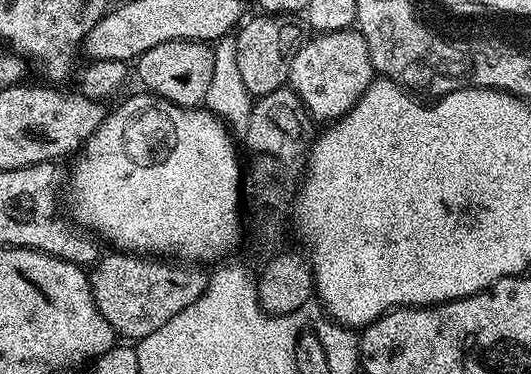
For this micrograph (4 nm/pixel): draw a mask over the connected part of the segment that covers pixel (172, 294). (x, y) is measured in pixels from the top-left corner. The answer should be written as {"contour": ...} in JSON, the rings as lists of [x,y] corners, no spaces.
{"contour":[[[111,252],[108,258],[90,267],[89,283],[95,307],[105,320],[109,320],[116,335],[123,337],[124,334],[127,340],[149,336],[149,332],[157,332],[165,320],[173,320],[181,308],[189,308],[189,304],[203,294],[208,279],[199,271],[202,269],[188,268],[183,264],[170,266],[167,262],[170,261],[152,260],[130,252]]]}

